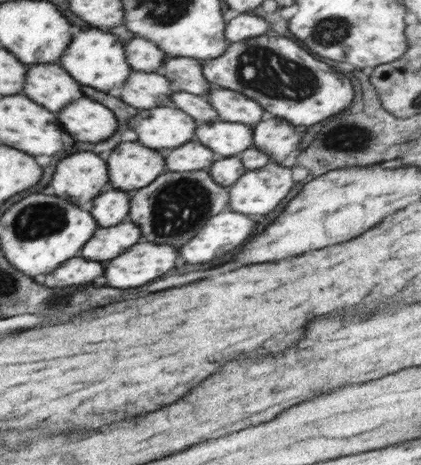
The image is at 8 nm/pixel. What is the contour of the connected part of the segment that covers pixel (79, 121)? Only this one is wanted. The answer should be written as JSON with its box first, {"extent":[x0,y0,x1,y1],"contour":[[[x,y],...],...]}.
{"extent":[62,98,118,142],"contour":[[[80,98],[70,110],[62,110],[62,122],[78,142],[102,142],[118,128],[114,112],[90,98]]]}

